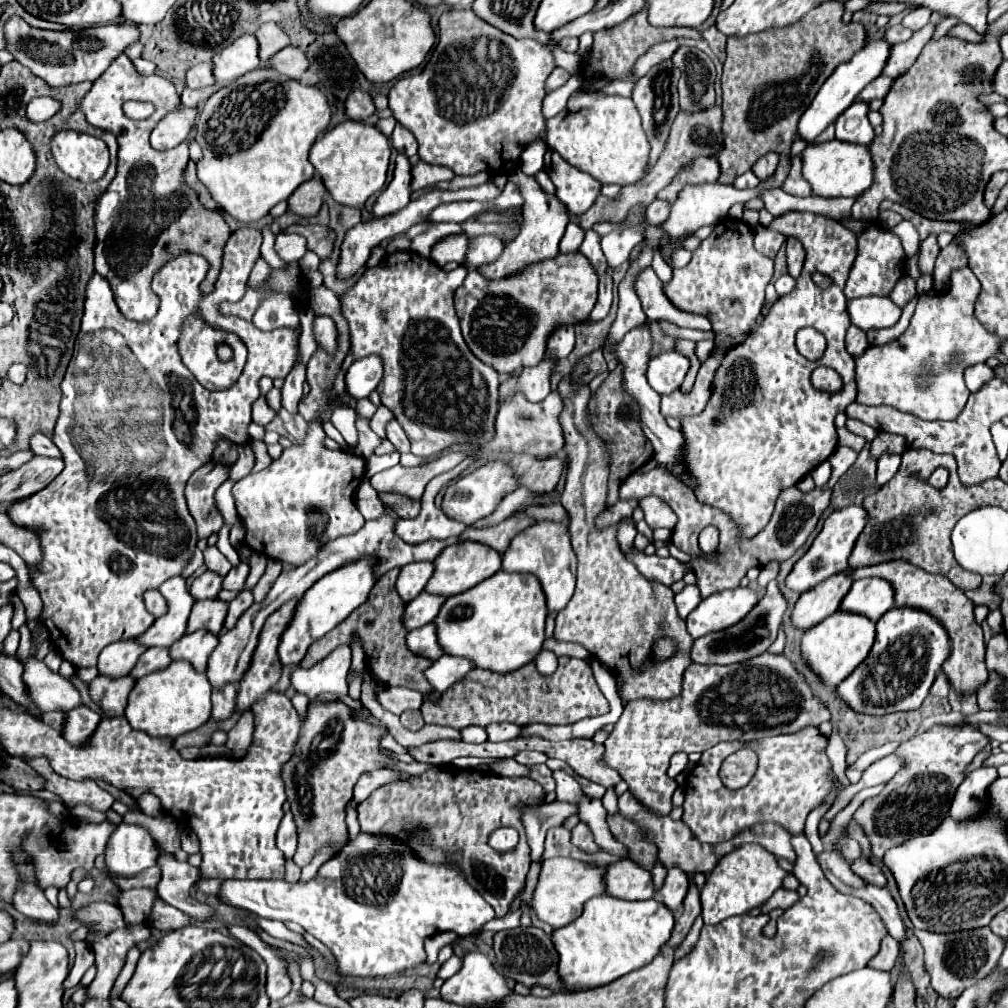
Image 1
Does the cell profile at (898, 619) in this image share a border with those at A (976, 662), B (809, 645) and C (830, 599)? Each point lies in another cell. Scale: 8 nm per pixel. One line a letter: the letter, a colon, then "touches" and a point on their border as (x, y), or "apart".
A: touches (937, 620)
B: touches (864, 658)
C: apart

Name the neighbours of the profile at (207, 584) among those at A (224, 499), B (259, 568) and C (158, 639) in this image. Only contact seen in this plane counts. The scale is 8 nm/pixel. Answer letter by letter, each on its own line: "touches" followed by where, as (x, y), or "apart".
A: apart
B: apart
C: touches (191, 596)

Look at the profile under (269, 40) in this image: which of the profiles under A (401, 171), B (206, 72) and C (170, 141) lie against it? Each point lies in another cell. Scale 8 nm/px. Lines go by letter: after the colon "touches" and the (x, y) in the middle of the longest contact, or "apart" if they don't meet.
A: apart
B: apart
C: apart

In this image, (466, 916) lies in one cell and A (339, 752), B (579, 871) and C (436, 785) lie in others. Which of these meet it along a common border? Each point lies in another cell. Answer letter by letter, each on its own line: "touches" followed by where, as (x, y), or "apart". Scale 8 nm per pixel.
A: touches (343, 847)
B: apart
C: touches (436, 864)

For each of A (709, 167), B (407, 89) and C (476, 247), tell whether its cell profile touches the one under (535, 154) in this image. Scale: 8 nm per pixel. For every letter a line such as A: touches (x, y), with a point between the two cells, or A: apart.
A: apart
B: touches (524, 150)
C: apart

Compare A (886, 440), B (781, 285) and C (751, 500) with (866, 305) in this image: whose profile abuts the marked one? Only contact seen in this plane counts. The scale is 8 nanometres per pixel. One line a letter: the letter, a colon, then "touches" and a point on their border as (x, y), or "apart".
A: apart
B: apart
C: touches (848, 313)

